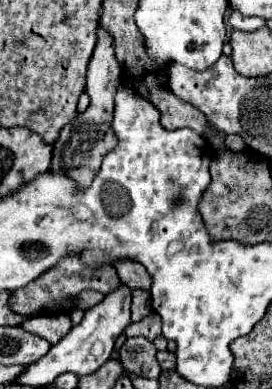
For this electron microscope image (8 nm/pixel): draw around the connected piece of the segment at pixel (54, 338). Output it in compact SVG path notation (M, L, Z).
M57 314L57 316L35 316L27 318L21 328L27 332L33 332L41 338L45 338L49 344L59 342L69 330L71 330L71 318L67 314Z

